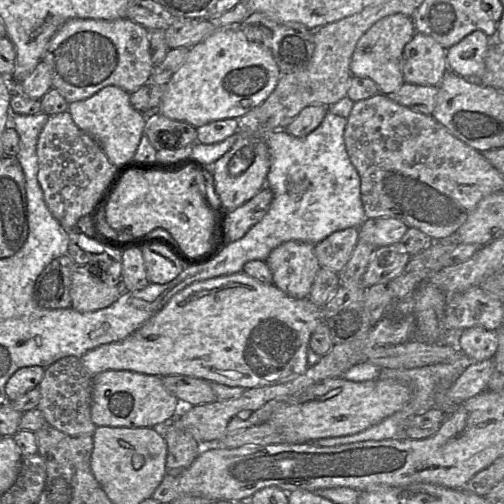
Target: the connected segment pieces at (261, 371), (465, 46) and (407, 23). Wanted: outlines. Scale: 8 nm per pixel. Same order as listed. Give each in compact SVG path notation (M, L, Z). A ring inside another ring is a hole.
M241 272L187 286L127 338L100 345L79 359L92 375L107 370L133 371L159 377L184 375L250 389L276 384L305 373L309 367L307 349L310 338L321 321L322 307L308 297L290 297L274 284L259 282Z
M477 30L465 36L446 51L448 71L465 78L480 79L485 69L485 58L494 39Z
M401 13L386 16L374 23L358 40L350 62L350 72L352 76L367 77L373 80L378 86L379 92L384 95L393 94L404 83L401 71L401 57L405 45L416 33L413 17Z

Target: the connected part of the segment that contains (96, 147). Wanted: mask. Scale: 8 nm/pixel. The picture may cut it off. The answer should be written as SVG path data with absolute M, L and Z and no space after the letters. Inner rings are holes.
M68 111L49 116L37 142L38 181L52 215L67 231L73 231L81 217L94 216L118 165L109 161L99 143L75 124Z

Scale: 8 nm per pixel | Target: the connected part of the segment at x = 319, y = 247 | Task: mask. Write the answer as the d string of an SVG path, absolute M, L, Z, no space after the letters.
M359 228L336 231L315 245L314 252L321 268L340 273L351 258L359 239Z

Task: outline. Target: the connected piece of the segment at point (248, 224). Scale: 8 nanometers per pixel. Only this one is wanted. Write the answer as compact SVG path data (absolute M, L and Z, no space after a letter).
M264 187L251 200L230 212L226 224L228 244L240 240L267 214L273 200L270 188Z

